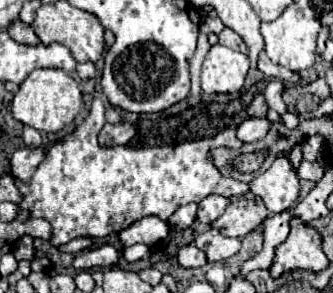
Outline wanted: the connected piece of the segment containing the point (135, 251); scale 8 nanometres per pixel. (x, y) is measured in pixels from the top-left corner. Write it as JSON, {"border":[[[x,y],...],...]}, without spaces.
{"border":[[[133,244],[129,248],[123,248],[123,258],[127,262],[137,262],[141,258],[149,258],[151,256],[152,249],[145,244]]]}

